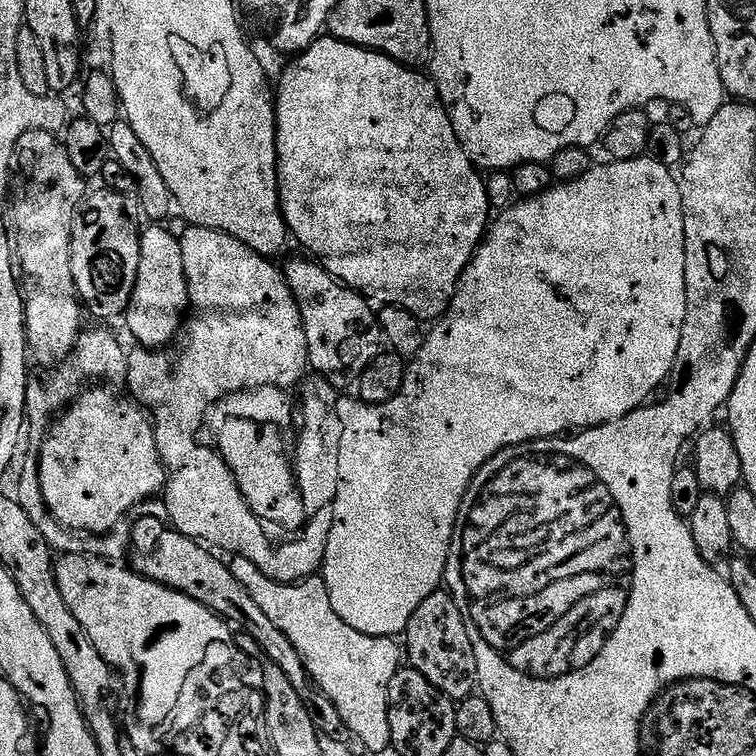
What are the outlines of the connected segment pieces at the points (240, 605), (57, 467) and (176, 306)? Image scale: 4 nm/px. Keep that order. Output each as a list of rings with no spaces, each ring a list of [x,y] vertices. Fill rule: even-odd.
[[[175,530],[167,531],[157,538],[156,545],[148,552],[148,557],[138,565],[139,571],[149,580],[157,580],[160,584],[175,589],[176,592],[185,592],[187,596],[200,604],[205,604],[210,611],[225,621],[239,626],[247,635],[252,636],[259,642],[263,655],[271,664],[278,666],[278,670],[282,670],[282,674],[290,678],[290,686],[294,686],[298,698],[302,699],[317,732],[331,741],[351,745],[354,740],[353,734],[337,715],[337,707],[324,696],[323,692],[314,687],[308,672],[304,669],[302,658],[298,658],[298,650],[290,646],[290,638],[286,638],[286,634],[282,634],[282,630],[278,630],[278,626],[274,626],[274,622],[270,622],[270,618],[262,614],[262,609],[258,606],[258,602],[254,602],[254,598],[250,598],[246,586],[242,586],[242,582],[234,578],[231,567],[227,563],[223,564],[216,557],[219,555],[205,547],[201,541],[191,540],[189,536],[184,536]]]
[[[111,387],[90,388],[89,392],[79,394],[71,401],[70,407],[44,437],[43,453],[39,457],[42,498],[62,528],[76,534],[107,534],[128,516],[131,508],[133,511],[144,500],[163,493],[166,473],[149,413],[131,399],[115,396]]]
[[[148,226],[140,233],[140,261],[138,262],[138,278],[132,291],[132,300],[128,303],[126,321],[137,345],[153,350],[163,349],[177,339],[189,311],[188,283],[186,270],[182,266],[182,246],[175,235],[171,236],[164,226]]]

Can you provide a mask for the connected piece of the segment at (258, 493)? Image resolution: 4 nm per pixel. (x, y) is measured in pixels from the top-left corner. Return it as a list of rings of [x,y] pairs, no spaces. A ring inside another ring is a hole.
[[[262,422],[256,424],[228,424],[228,428],[224,428],[224,456],[228,456],[228,465],[240,486],[241,494],[251,500],[257,512],[272,517],[274,520],[280,520],[280,523],[298,524],[300,522],[300,501],[296,496],[298,492],[293,491],[292,480],[289,479],[293,473],[293,465],[288,458],[283,456],[275,432],[268,431]]]

